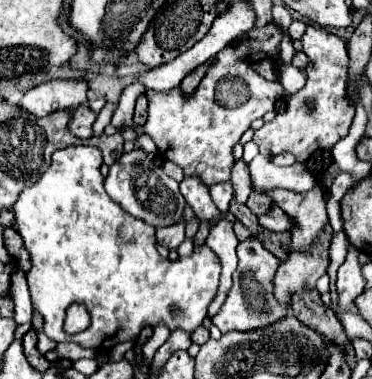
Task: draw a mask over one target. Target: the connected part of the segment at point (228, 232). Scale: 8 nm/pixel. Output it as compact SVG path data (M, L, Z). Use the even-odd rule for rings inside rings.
M225 219L220 220L212 227L208 237L206 237L206 245L218 255L218 259L222 263L222 275L220 275L218 295L216 295L216 299L208 307L208 317L214 317L220 311L220 307L222 307L226 295L228 295L230 277L232 277L232 273L234 273L234 269L238 265L236 253L238 244L239 240L234 233L233 223Z

